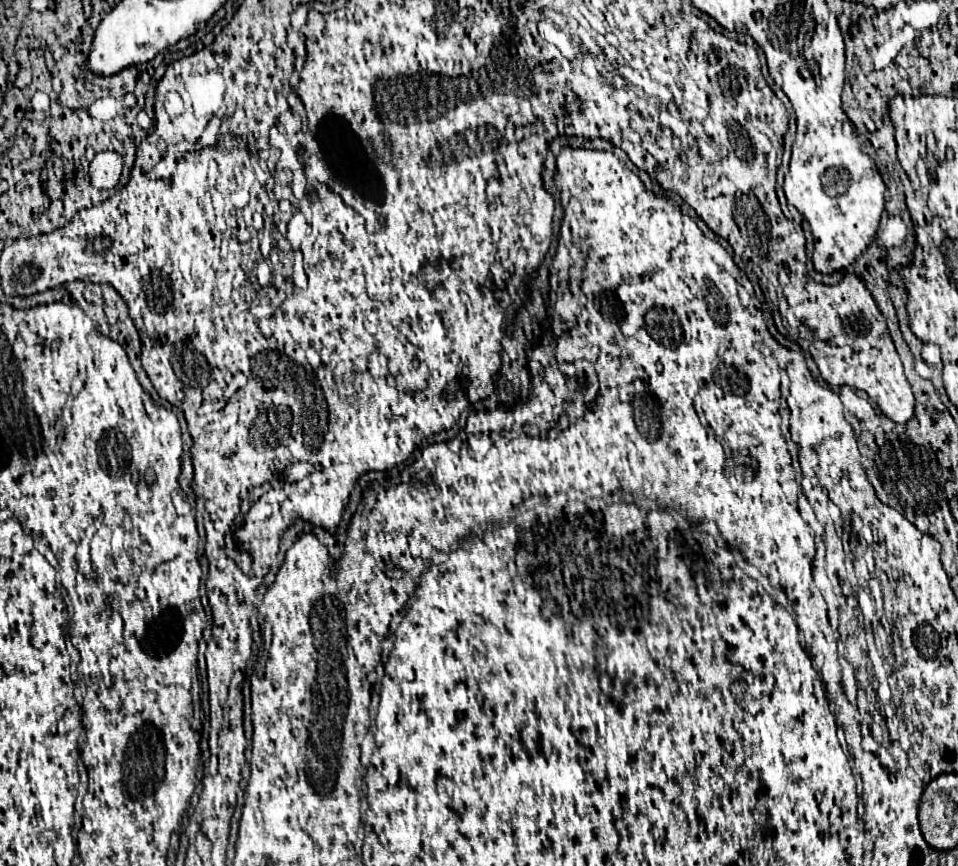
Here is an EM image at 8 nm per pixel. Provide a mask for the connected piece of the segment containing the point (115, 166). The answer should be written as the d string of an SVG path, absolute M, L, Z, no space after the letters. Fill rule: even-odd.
M102 151L90 163L90 179L98 189L114 189L122 177L124 159L116 151Z

